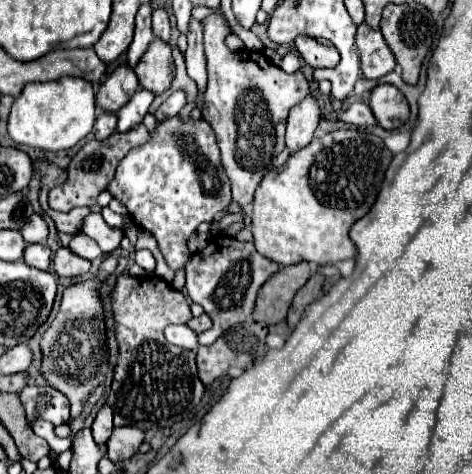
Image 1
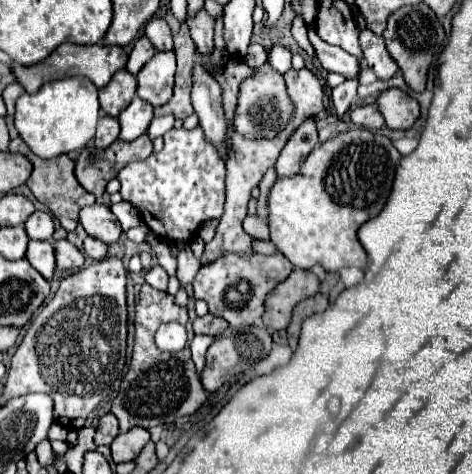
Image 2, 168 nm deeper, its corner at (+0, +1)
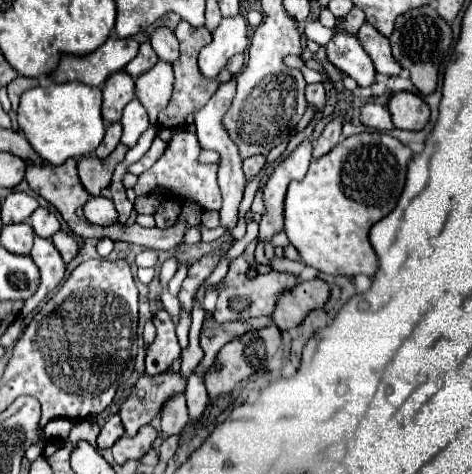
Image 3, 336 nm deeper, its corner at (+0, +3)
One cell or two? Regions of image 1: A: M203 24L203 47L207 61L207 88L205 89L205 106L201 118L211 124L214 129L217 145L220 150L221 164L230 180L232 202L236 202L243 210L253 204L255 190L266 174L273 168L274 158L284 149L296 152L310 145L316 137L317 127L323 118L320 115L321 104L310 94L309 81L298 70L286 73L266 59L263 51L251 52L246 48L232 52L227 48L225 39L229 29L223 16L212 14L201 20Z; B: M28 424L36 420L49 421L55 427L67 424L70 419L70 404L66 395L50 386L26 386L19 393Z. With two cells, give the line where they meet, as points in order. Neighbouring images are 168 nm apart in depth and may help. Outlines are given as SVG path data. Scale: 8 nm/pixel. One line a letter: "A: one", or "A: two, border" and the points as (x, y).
A: two, border (309, 95), (296, 103), (288, 112), (284, 131), (285, 148)
B: one

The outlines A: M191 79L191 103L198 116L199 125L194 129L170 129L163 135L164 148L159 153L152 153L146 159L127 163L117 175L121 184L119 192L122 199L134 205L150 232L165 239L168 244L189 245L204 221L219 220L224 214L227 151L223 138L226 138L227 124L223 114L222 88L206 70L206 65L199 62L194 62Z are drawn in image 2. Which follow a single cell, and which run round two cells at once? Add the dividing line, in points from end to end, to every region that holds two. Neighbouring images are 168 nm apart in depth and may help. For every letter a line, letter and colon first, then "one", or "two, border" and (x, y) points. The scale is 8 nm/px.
A: two, border (199, 123), (203, 130), (203, 135), (217, 148), (219, 155), (224, 160)

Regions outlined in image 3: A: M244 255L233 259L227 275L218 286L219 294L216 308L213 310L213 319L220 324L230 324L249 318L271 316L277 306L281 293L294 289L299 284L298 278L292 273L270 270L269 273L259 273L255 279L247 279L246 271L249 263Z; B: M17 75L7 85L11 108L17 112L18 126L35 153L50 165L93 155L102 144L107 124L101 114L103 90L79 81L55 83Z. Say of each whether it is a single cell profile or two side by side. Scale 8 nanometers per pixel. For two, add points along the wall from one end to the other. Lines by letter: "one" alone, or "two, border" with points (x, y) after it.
A: one
B: two, border (41, 82), (37, 86), (26, 90), (19, 97), (17, 111)

